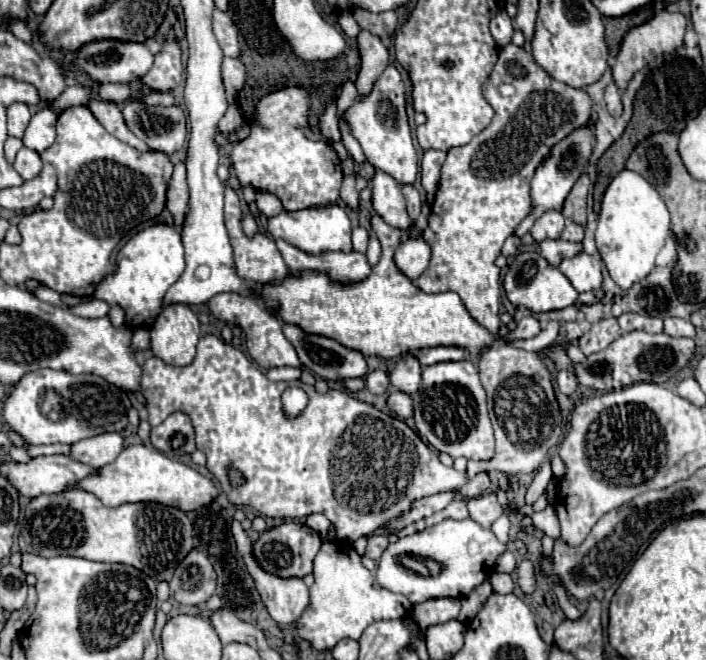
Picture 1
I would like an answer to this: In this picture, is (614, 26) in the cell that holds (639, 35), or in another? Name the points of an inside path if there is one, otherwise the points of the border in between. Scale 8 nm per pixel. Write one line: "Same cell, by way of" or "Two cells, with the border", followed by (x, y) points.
Two cells, with the border (613, 59), (618, 55), (620, 44), (628, 30), (647, 22), (655, 16), (655, 13)

